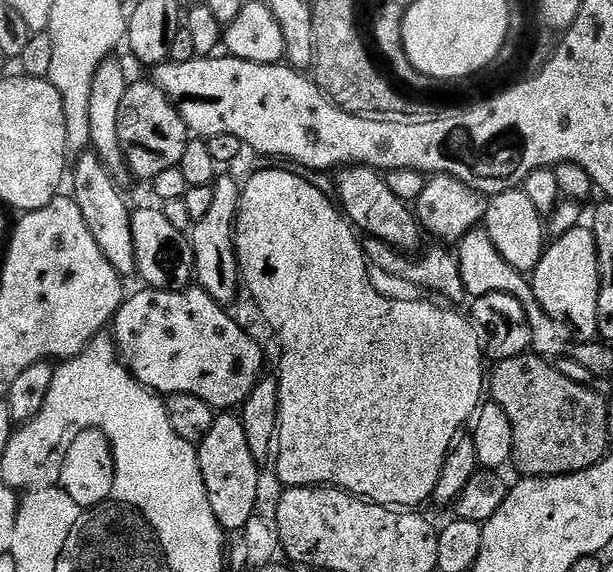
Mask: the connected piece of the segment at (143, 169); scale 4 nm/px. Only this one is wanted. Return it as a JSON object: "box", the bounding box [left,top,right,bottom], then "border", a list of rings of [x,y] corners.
{"box":[120,79,192,182],"border":[[[153,79],[138,80],[129,85],[124,94],[124,102],[120,102],[120,146],[127,169],[131,168],[140,179],[153,182],[156,174],[164,174],[164,170],[172,170],[178,167],[180,158],[184,158],[184,150],[192,139],[192,133],[186,127],[184,118],[178,113],[178,108],[160,90]]]}

